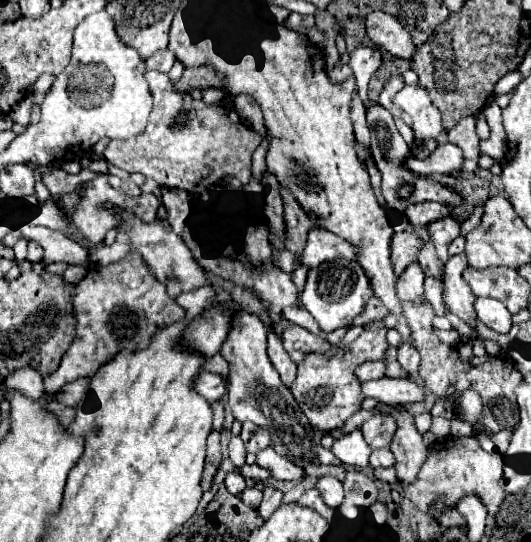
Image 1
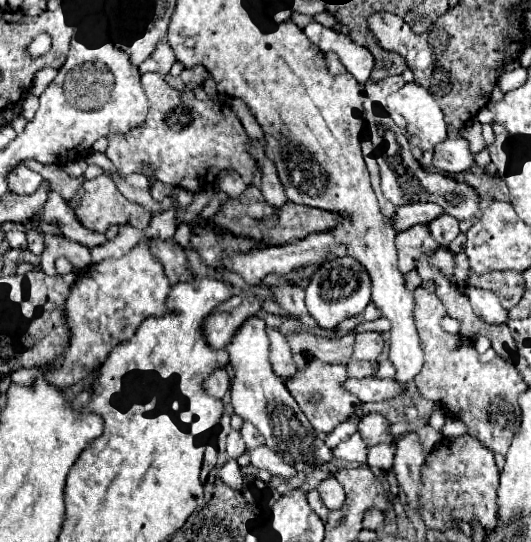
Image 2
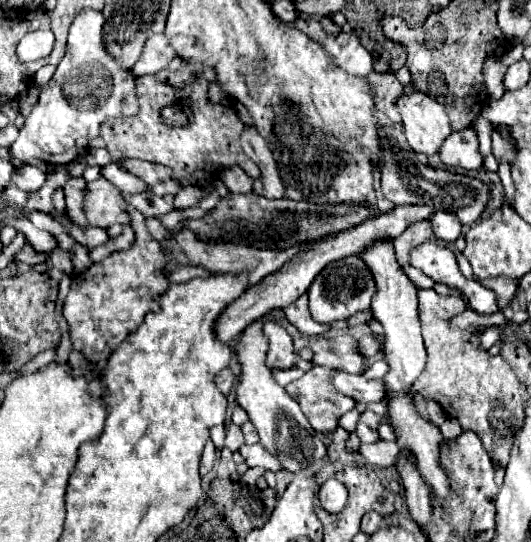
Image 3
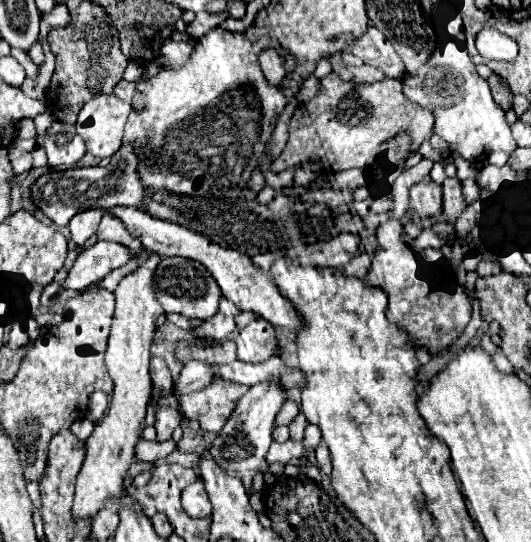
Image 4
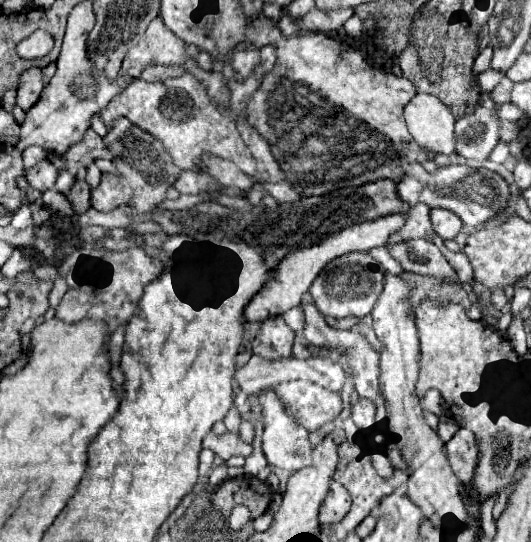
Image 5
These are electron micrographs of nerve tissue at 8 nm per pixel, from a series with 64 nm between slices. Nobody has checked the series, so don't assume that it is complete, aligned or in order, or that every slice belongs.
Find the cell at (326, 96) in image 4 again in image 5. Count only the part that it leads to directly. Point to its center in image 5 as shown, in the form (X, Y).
(179, 113)

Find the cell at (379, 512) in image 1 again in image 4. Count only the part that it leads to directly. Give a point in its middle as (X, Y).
(160, 524)

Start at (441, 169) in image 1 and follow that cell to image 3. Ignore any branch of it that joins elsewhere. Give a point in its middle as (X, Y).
(460, 149)

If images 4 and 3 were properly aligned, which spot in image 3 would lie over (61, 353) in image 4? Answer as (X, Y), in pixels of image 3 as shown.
(469, 353)

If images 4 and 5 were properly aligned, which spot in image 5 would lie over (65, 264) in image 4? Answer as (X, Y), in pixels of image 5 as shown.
(465, 264)

